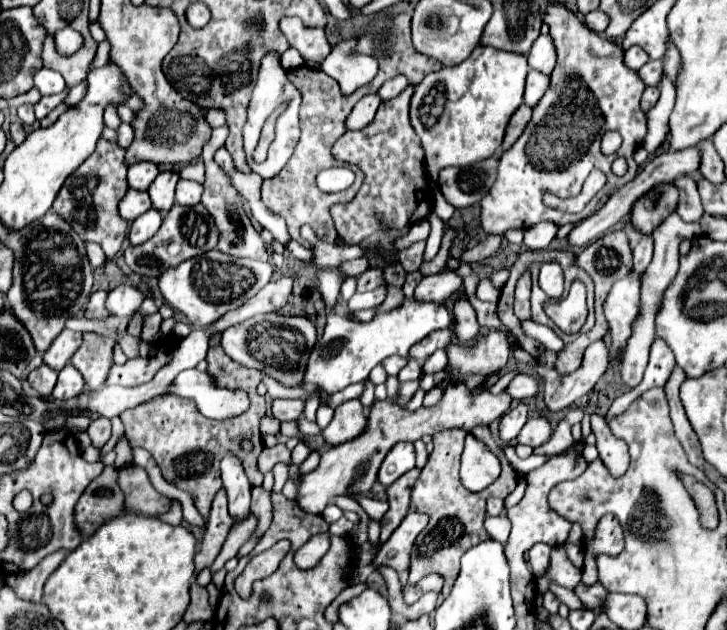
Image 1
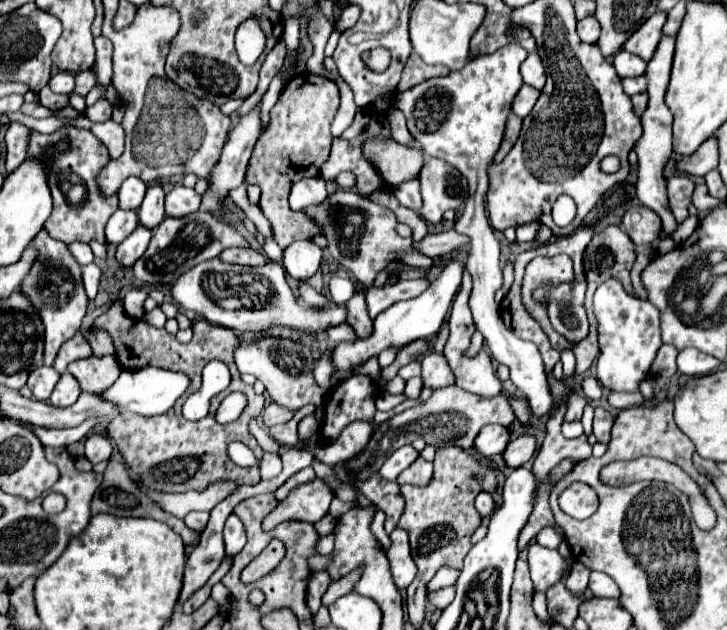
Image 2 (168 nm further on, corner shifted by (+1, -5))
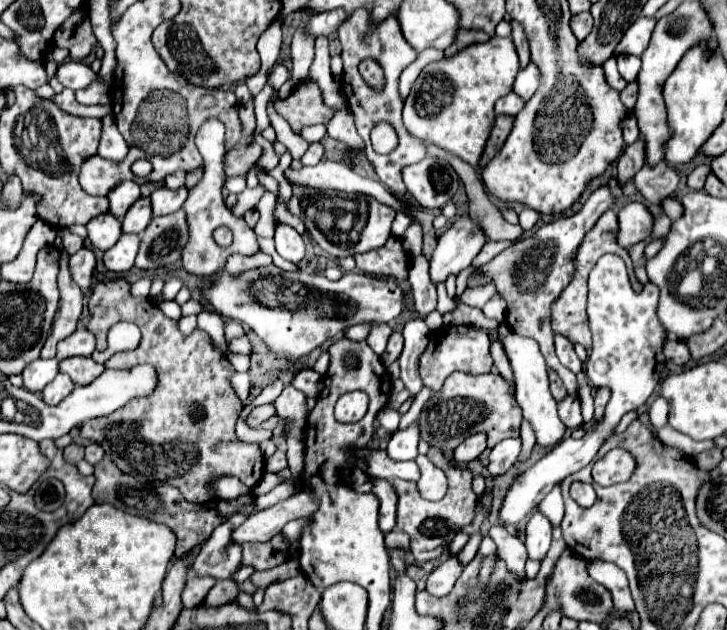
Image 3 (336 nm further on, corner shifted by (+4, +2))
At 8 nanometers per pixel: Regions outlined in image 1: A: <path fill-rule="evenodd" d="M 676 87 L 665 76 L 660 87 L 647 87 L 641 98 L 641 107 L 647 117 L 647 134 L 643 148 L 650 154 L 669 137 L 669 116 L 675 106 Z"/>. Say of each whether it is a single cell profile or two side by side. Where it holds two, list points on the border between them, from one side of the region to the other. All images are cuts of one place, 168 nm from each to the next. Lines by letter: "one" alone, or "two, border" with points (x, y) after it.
A: two, border (660, 87), (659, 98), (647, 113)

